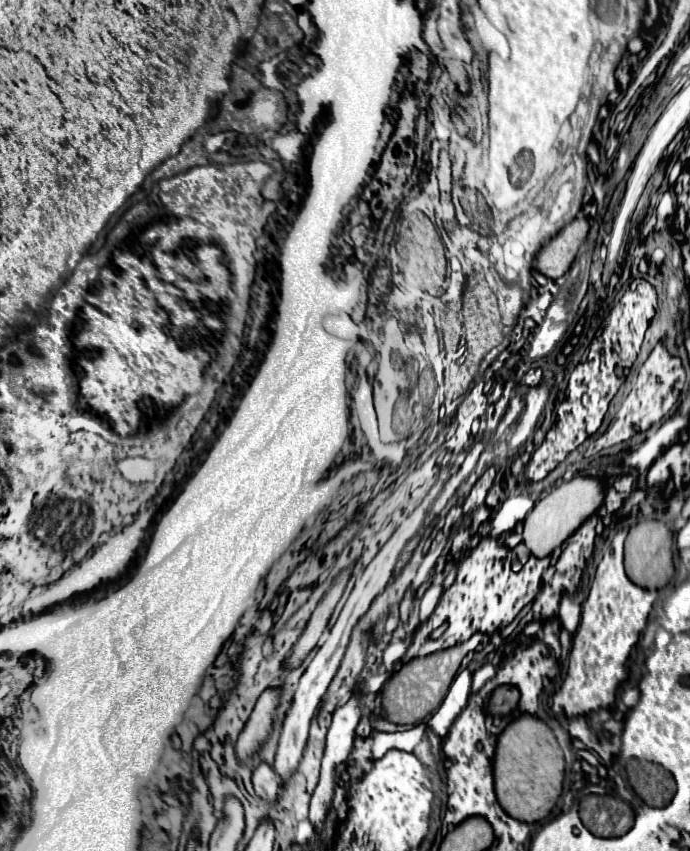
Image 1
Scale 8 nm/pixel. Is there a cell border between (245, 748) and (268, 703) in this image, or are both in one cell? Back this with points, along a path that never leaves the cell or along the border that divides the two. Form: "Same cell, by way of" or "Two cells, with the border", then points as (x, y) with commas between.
Same cell, by way of (254, 726)

